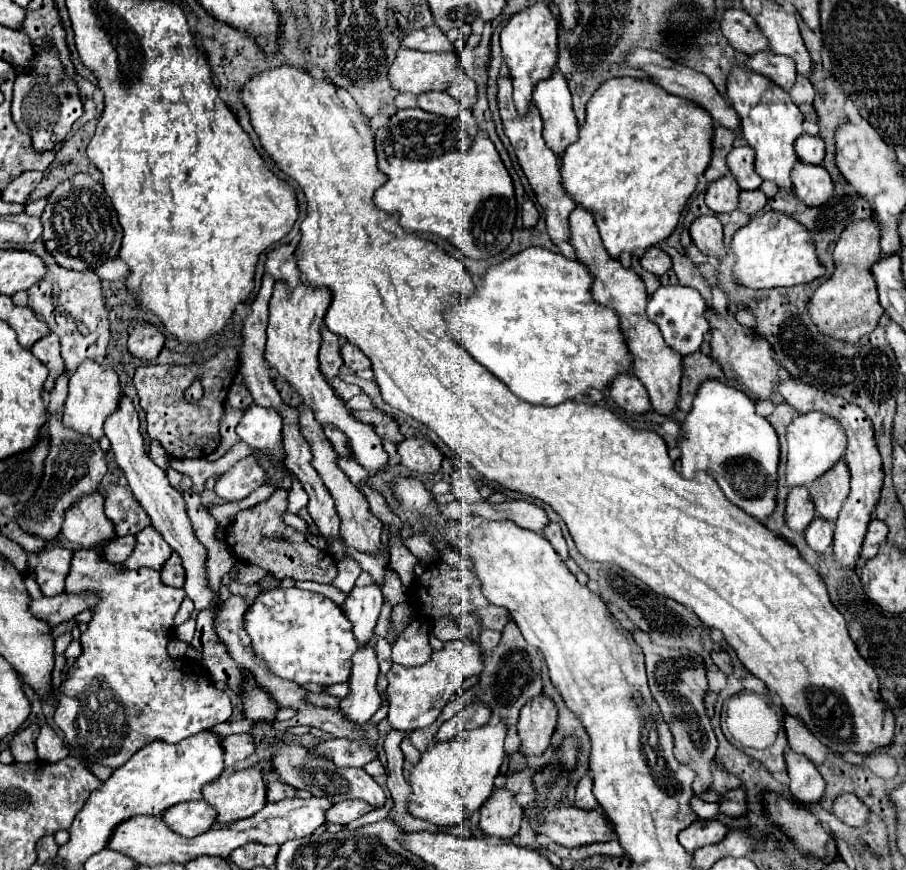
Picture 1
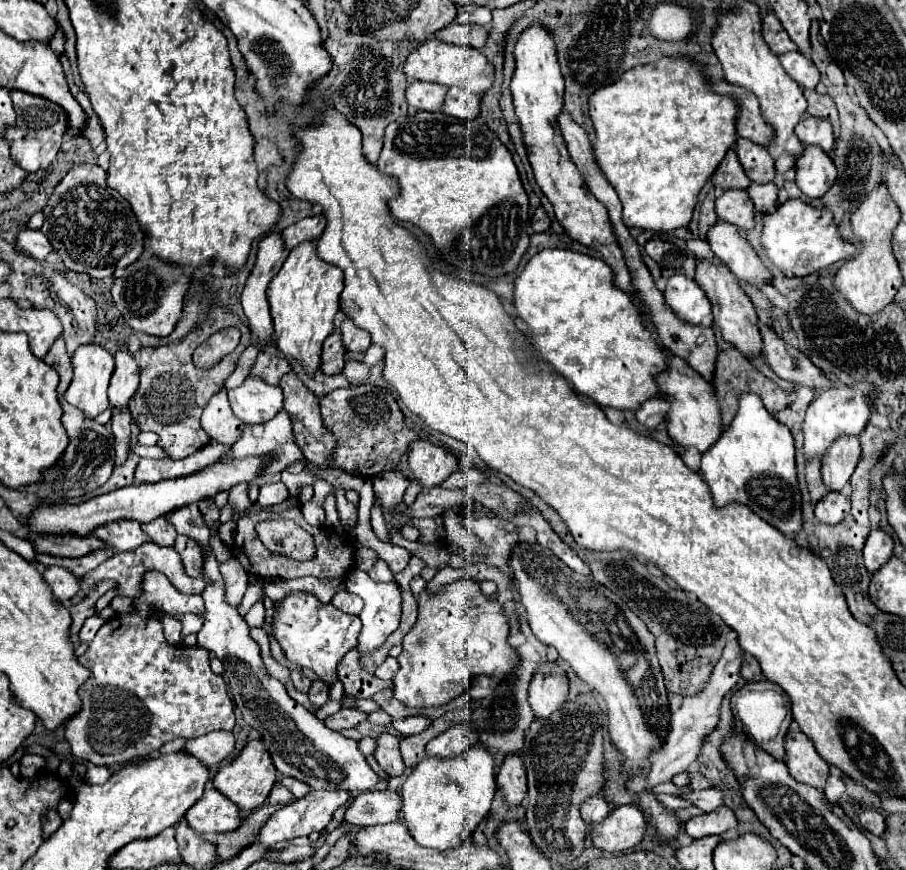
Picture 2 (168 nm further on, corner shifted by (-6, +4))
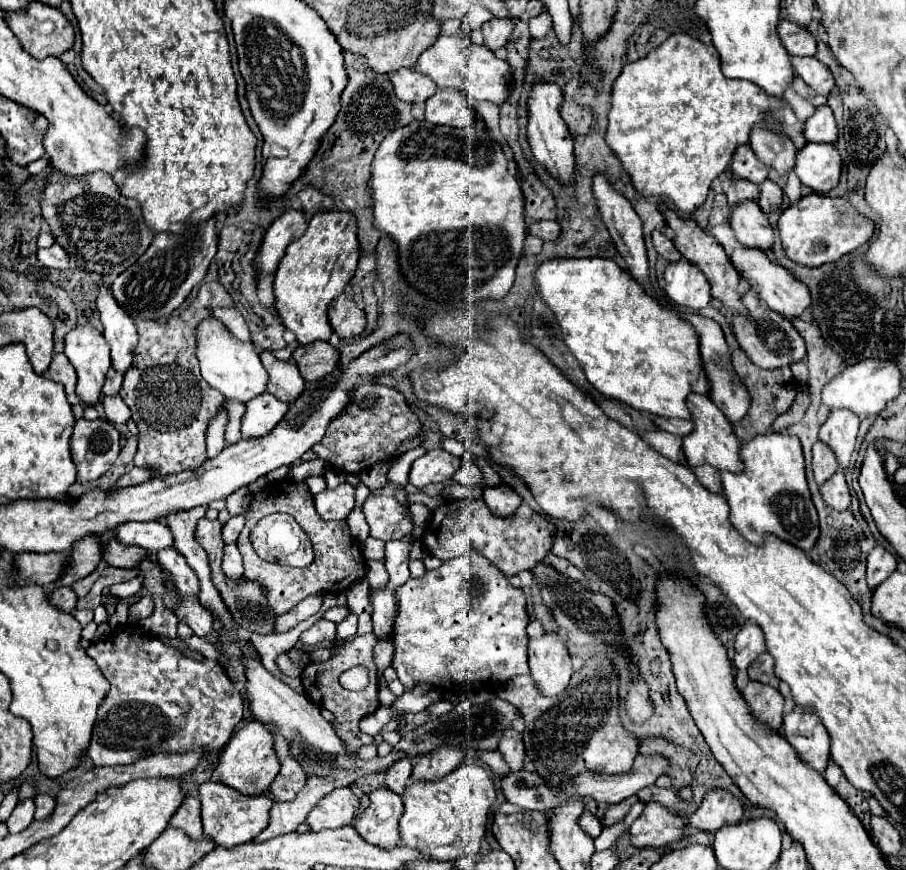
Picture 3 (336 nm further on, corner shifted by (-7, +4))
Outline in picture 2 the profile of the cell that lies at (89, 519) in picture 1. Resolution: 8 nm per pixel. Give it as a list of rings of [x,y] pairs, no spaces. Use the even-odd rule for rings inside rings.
[[[108,522],[106,526],[98,526],[92,532],[96,538],[100,538],[102,542],[106,542],[108,546],[116,548],[116,550],[134,550],[140,544],[148,542],[150,538],[140,530],[138,522]]]

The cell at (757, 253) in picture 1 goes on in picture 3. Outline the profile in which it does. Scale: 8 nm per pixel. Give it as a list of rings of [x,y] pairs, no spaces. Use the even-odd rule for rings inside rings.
[[[815,192],[809,196],[803,196],[799,200],[799,204],[791,204],[779,218],[779,234],[781,234],[781,244],[783,244],[785,254],[793,262],[797,262],[801,266],[809,266],[809,268],[815,268],[815,266],[821,266],[827,262],[835,262],[841,256],[865,246],[869,242],[869,238],[873,236],[873,232],[875,232],[875,222],[871,218],[863,216],[861,212],[857,212],[847,198],[831,198],[827,194],[815,194]]]

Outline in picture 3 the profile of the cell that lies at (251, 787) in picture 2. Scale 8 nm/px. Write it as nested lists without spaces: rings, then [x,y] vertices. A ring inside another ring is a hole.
[[[253,720],[233,734],[233,738],[229,740],[229,744],[225,746],[225,750],[221,754],[215,774],[217,774],[219,782],[251,796],[251,794],[263,794],[271,786],[275,776],[279,774],[279,768],[281,768],[281,764],[277,760],[275,748],[273,748],[271,732],[261,722]]]

